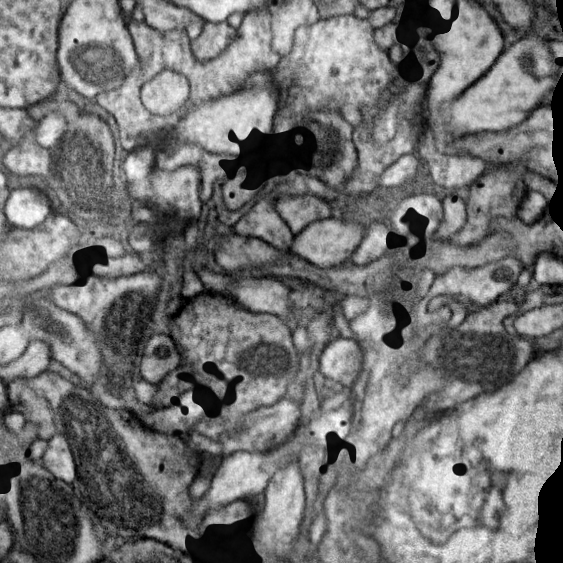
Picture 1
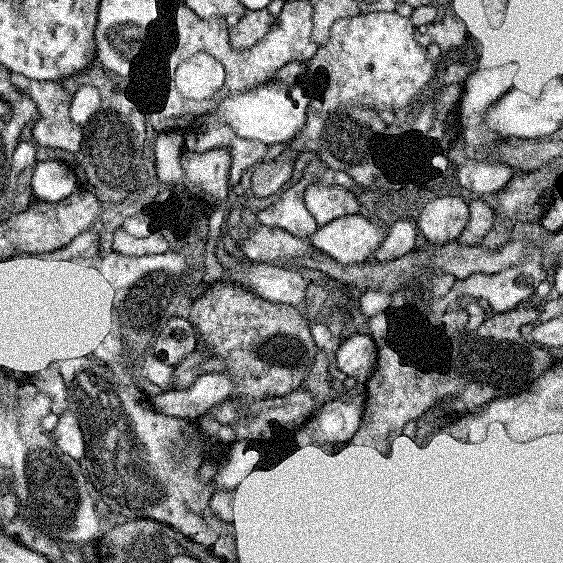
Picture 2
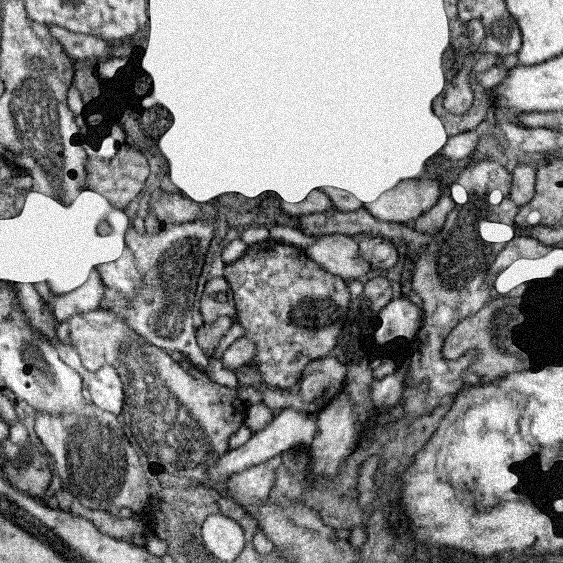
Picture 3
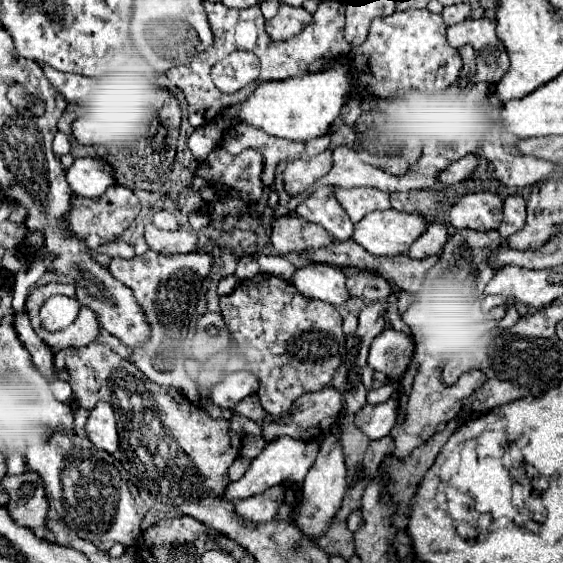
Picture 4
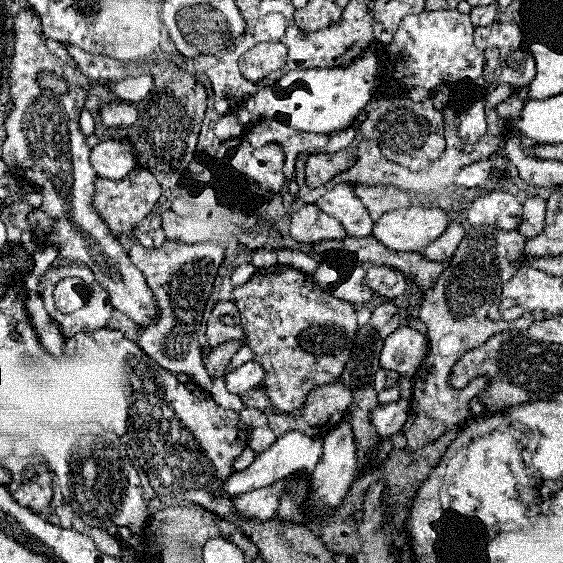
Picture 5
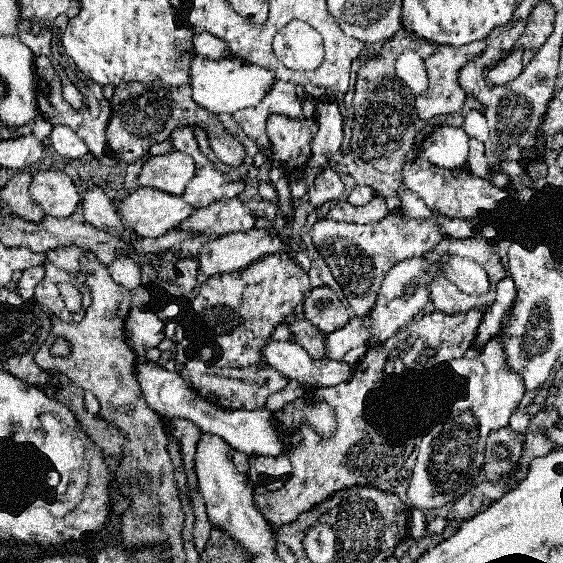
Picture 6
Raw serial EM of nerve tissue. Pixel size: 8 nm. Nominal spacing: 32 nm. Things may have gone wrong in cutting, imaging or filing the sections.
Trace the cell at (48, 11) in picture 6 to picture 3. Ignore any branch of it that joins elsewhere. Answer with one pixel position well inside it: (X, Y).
(502, 34)

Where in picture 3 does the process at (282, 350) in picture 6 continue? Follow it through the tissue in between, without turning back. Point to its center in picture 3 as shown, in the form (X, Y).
(242, 352)

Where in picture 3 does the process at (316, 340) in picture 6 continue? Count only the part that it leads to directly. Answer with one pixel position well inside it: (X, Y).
(209, 336)

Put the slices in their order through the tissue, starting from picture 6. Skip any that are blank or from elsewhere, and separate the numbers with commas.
6, 2, 1, 4, 5, 3

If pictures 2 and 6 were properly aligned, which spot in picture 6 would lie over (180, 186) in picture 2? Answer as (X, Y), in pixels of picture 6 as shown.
(319, 154)

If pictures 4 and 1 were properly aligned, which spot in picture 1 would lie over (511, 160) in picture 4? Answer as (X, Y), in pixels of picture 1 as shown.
(446, 159)

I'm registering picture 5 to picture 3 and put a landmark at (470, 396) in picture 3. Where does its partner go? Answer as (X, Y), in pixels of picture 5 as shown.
(474, 425)

